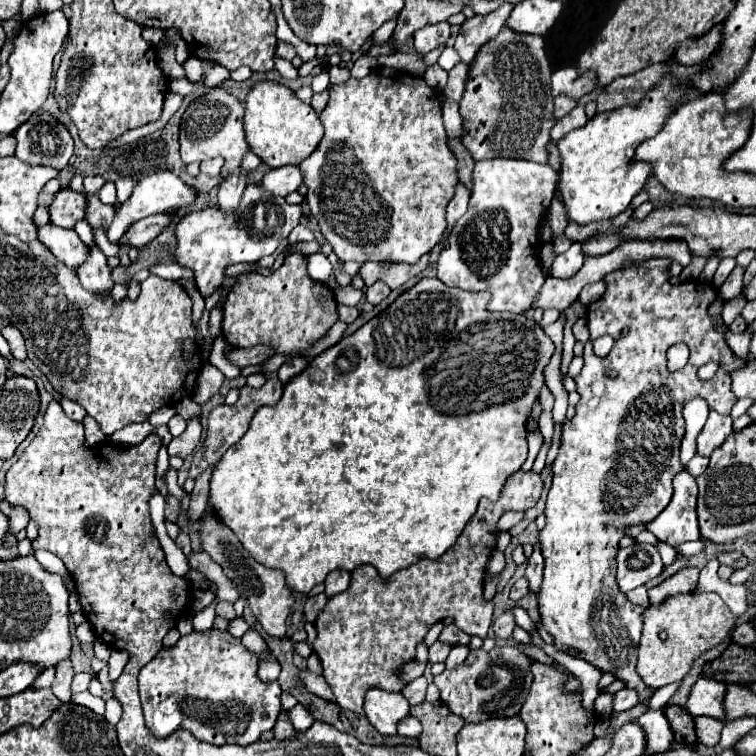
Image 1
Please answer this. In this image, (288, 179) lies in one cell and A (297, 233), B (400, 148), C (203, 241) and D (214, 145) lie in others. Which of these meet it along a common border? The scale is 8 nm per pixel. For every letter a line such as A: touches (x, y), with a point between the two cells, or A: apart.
A: apart
B: touches (301, 174)
C: touches (269, 193)
D: apart

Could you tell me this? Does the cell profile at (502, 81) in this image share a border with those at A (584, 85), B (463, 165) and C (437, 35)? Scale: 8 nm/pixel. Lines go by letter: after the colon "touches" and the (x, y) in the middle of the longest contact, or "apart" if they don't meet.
A: touches (550, 84)
B: touches (468, 150)
C: apart

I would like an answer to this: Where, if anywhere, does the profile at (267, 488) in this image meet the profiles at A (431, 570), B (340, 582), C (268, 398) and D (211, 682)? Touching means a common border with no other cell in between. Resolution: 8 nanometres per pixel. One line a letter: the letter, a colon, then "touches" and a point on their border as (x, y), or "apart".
A: touches (449, 547)
B: touches (334, 570)
C: touches (249, 424)
D: apart

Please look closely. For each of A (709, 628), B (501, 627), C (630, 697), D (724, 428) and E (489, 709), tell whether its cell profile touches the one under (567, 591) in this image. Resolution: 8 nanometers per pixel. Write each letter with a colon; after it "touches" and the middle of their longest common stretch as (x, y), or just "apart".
A: touches (637, 651)
B: apart
C: touches (635, 690)
D: touches (719, 413)
E: apart

